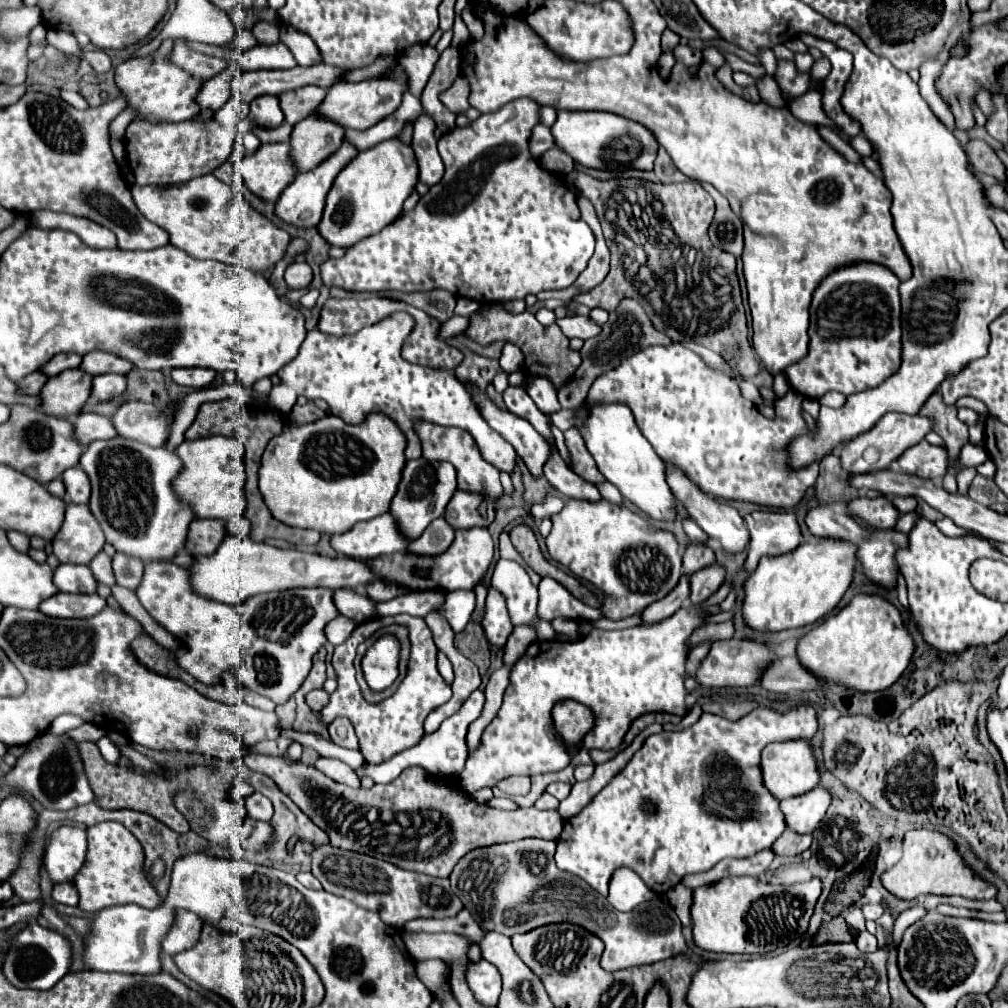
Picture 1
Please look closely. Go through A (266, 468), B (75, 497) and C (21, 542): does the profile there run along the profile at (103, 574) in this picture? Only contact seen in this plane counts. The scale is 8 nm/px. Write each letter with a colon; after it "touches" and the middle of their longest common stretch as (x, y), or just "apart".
A: apart
B: apart
C: apart

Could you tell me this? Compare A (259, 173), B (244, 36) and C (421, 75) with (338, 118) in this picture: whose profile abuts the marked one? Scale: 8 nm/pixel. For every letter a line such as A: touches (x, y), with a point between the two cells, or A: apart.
A: apart
B: apart
C: touches (404, 74)

